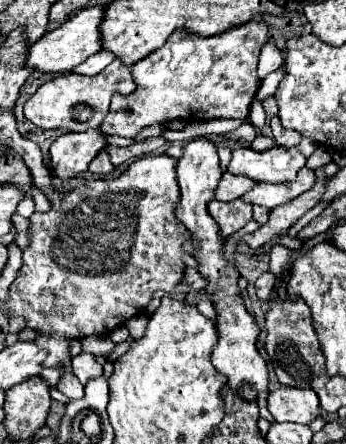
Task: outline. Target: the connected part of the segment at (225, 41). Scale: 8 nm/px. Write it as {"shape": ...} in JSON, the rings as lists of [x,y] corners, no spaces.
{"shape":[[[257,19],[209,39],[175,31],[163,47],[131,67],[137,89],[127,97],[113,97],[101,131],[107,135],[135,137],[141,129],[153,123],[163,125],[171,119],[247,119],[259,87],[257,61],[265,43],[267,25]]]}

